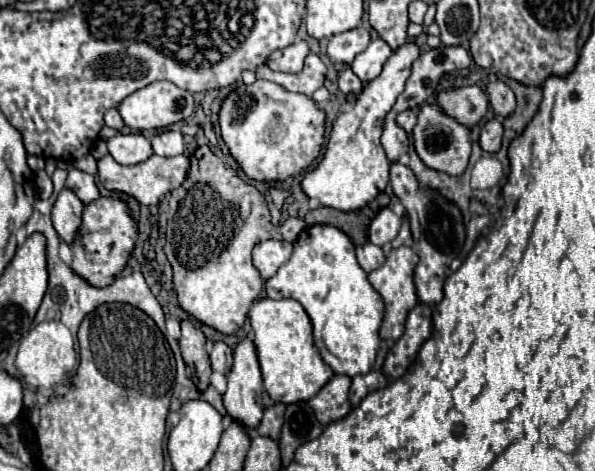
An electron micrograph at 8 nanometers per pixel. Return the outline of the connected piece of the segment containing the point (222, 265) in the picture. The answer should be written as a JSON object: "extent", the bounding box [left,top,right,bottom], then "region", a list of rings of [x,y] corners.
{"extent":[166,145,278,335],"region":[[[206,145],[198,147],[190,157],[190,171],[184,183],[170,195],[168,229],[166,229],[166,243],[172,251],[172,257],[168,261],[174,271],[174,289],[182,309],[186,309],[198,321],[226,335],[238,331],[248,317],[250,305],[264,287],[258,269],[252,265],[252,249],[262,239],[274,237],[278,237],[278,231],[270,223],[270,211],[264,195],[254,185],[244,183]]]}

